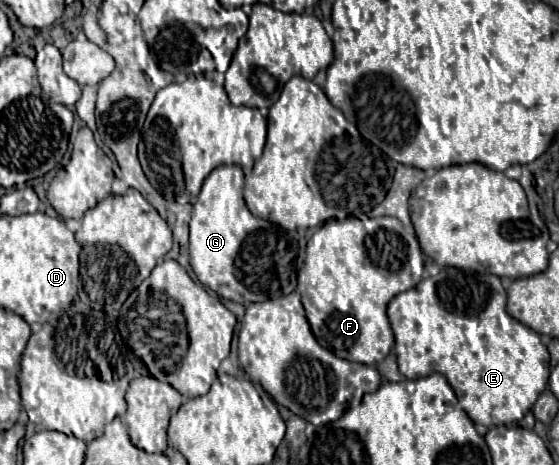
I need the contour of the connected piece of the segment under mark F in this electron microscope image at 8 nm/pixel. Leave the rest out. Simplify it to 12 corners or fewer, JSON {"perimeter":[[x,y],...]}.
{"perimeter":[[328,220],[297,273],[316,340],[378,364],[386,306],[424,258],[413,225]]}

